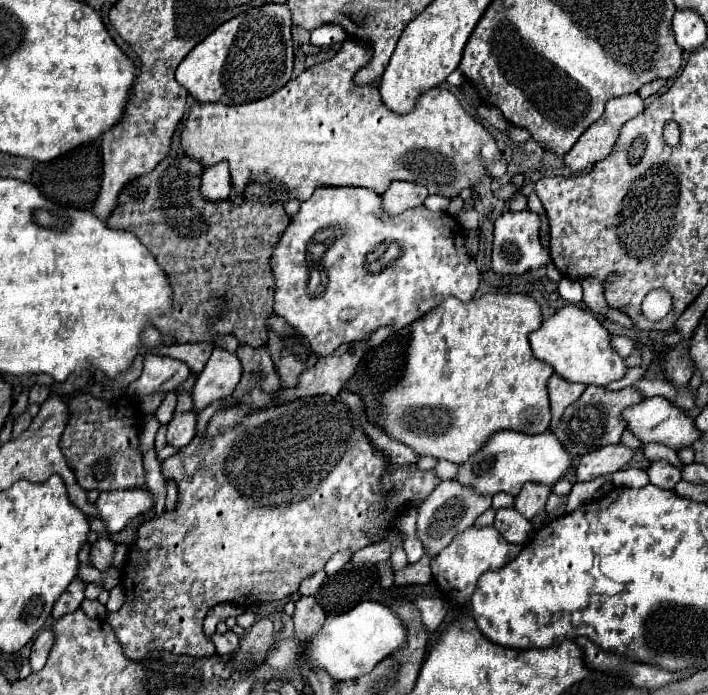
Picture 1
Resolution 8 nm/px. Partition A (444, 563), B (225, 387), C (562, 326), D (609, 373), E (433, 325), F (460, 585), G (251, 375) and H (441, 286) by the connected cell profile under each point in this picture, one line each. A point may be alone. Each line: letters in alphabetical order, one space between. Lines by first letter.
A F
B
C D
E
G
H

